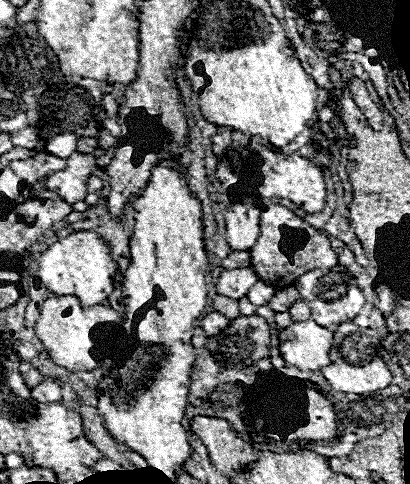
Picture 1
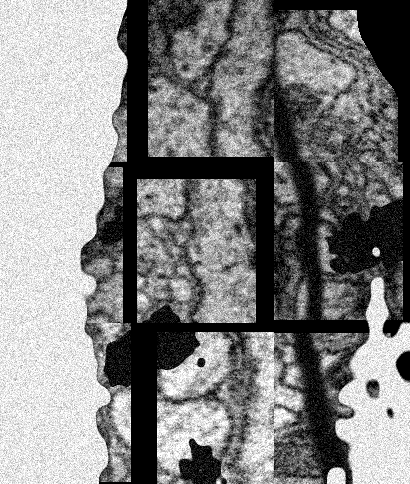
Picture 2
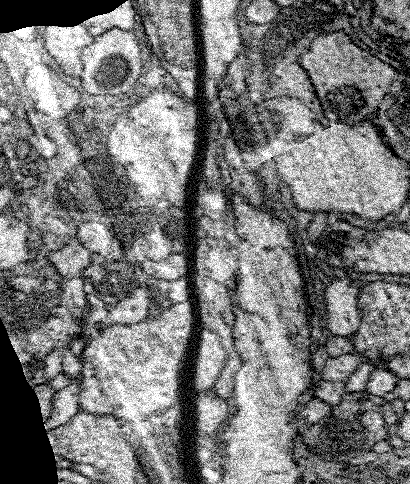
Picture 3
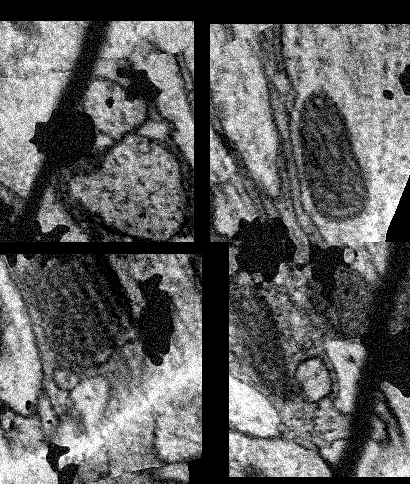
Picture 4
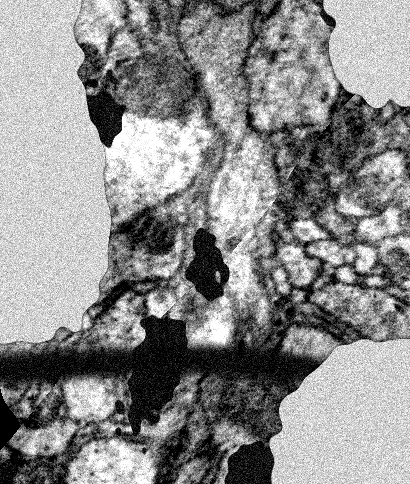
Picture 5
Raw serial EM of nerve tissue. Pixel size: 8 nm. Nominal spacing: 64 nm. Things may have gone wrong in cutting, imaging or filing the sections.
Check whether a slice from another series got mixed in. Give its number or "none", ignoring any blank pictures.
4

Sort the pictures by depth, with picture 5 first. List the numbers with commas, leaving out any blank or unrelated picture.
5, 1, 3, 2

